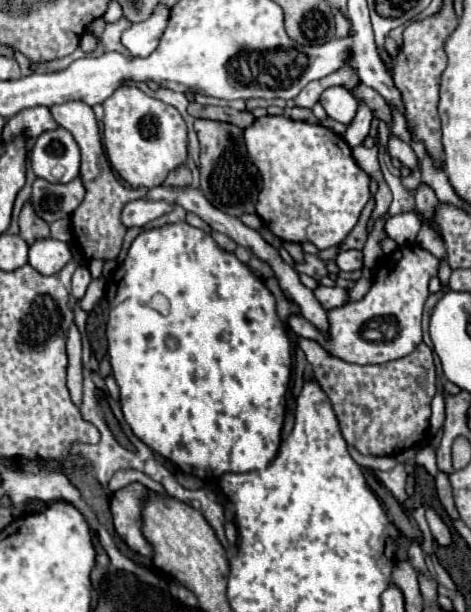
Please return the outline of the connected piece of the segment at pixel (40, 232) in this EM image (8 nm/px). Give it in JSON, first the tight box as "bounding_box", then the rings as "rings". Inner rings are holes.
{"bounding_box":[18,200,50,244],"rings":[[[30,200],[22,206],[18,224],[20,224],[20,236],[22,236],[28,244],[32,244],[34,240],[40,240],[40,238],[50,238],[50,228],[48,228],[48,224],[46,224],[40,216],[36,216]]]}

